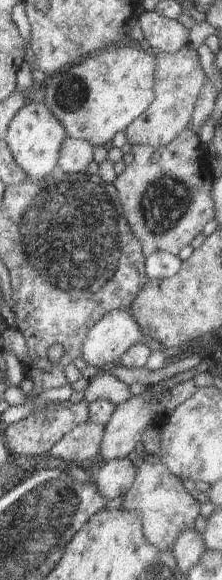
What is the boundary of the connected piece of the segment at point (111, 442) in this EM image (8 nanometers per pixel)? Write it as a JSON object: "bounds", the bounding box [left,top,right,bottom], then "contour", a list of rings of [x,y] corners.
{"bounds":[98,387,161,463],"contour":[[[150,387],[139,395],[133,396],[121,405],[117,405],[109,423],[104,427],[103,438],[101,439],[101,451],[98,455],[103,457],[103,463],[113,459],[128,457],[135,450],[140,442],[142,434],[152,428],[153,418],[161,410],[159,393],[155,393]]]}

